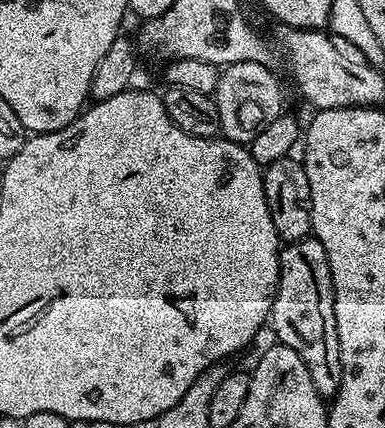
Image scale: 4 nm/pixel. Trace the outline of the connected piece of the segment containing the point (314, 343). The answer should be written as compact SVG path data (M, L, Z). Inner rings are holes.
M314 238L284 243L279 249L279 285L275 291L275 301L271 307L271 319L269 328L275 331L274 339L280 344L289 346L289 350L297 350L301 362L305 362L305 370L309 370L309 378L313 378L313 386L317 388L317 394L324 398L333 398L339 389L341 382L341 358L339 357L339 347L337 346L337 330L335 329L335 315L333 314L333 282L331 281L331 271L329 270L329 258L325 254L325 246Z

